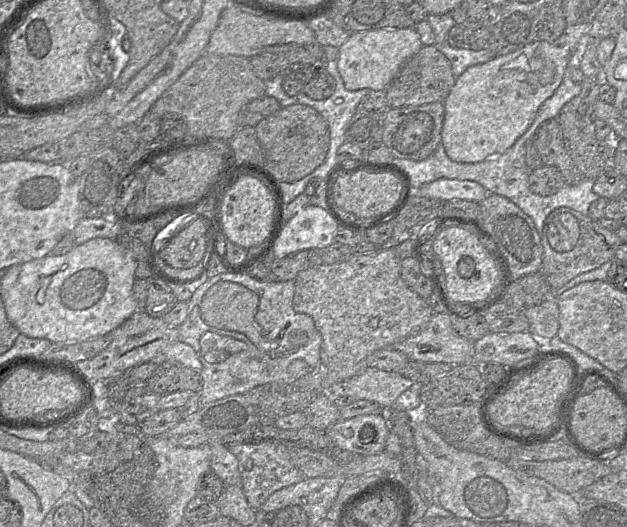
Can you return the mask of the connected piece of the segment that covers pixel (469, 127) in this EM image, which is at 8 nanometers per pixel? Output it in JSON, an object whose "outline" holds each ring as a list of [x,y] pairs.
{"outline":[[[538,41],[488,62],[470,66],[457,77],[444,101],[445,119],[442,145],[448,157],[458,163],[476,163],[506,152],[531,126],[541,105],[560,85],[566,68],[576,60],[569,47]]]}

